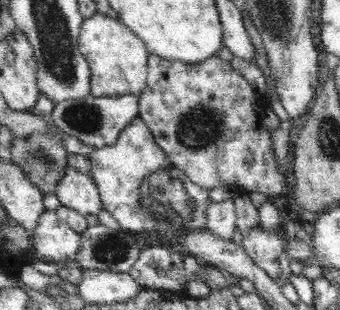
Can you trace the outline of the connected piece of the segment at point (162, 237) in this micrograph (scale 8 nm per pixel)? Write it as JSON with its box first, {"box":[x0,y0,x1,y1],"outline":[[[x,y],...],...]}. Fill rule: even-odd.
{"box":[86,118,210,252],"outline":[[[138,118],[121,132],[120,138],[104,148],[95,148],[86,154],[90,160],[90,174],[96,183],[103,209],[108,211],[117,221],[120,229],[132,232],[148,232],[148,244],[161,245],[169,252],[181,249],[182,239],[188,233],[208,232],[207,210],[210,200],[210,188],[206,188],[184,175],[179,166],[169,164],[167,152],[156,142],[152,131]]]}

